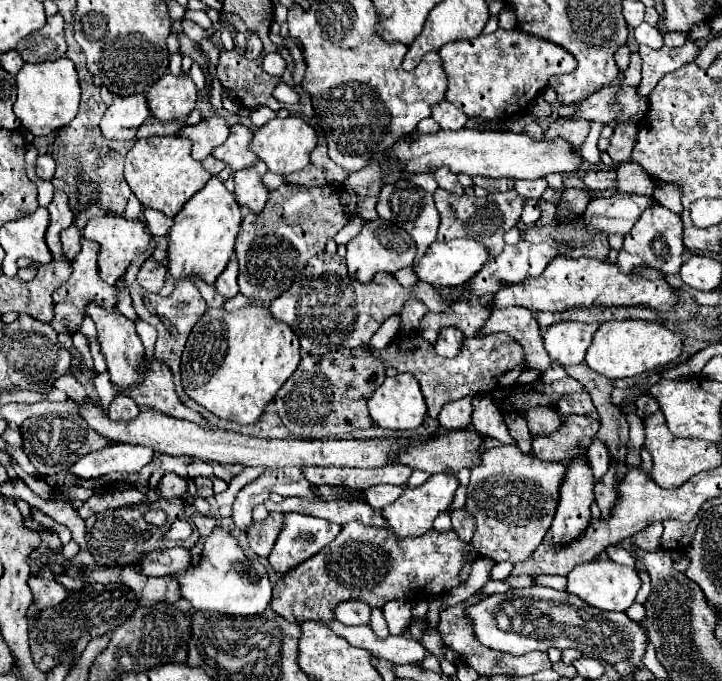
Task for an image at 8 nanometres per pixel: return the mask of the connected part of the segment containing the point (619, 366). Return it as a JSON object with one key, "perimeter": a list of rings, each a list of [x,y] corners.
{"perimeter":[[[608,320],[600,324],[586,352],[586,364],[612,380],[640,376],[674,362],[682,354],[682,338],[658,322],[644,320]]]}

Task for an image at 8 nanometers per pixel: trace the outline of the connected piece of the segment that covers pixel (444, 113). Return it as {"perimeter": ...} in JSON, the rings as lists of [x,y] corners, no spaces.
{"perimeter":[[[442,100],[440,104],[432,106],[432,118],[440,124],[440,128],[444,130],[458,130],[466,124],[468,116],[460,110],[454,108],[454,104],[450,104],[448,100]]]}

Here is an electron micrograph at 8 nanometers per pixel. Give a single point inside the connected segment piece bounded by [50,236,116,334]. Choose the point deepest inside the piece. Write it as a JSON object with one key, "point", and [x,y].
{"point":[84,285]}

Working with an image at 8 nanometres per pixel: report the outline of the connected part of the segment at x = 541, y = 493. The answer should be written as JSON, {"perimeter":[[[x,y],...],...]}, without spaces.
{"perimeter":[[[516,444],[484,450],[480,464],[472,468],[466,500],[466,512],[476,522],[472,536],[476,552],[496,562],[508,560],[512,564],[532,556],[550,530],[564,472],[562,462],[544,462],[534,454],[526,456]]]}

